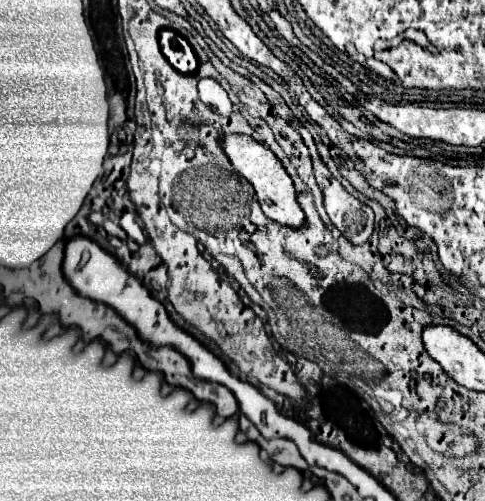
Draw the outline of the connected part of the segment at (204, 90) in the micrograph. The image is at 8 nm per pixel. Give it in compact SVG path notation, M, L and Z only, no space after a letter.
M199 78L197 90L199 90L199 98L209 108L213 108L215 112L219 112L219 114L231 114L233 112L233 104L231 104L227 92L221 88L221 84L217 80L213 80L213 78Z

